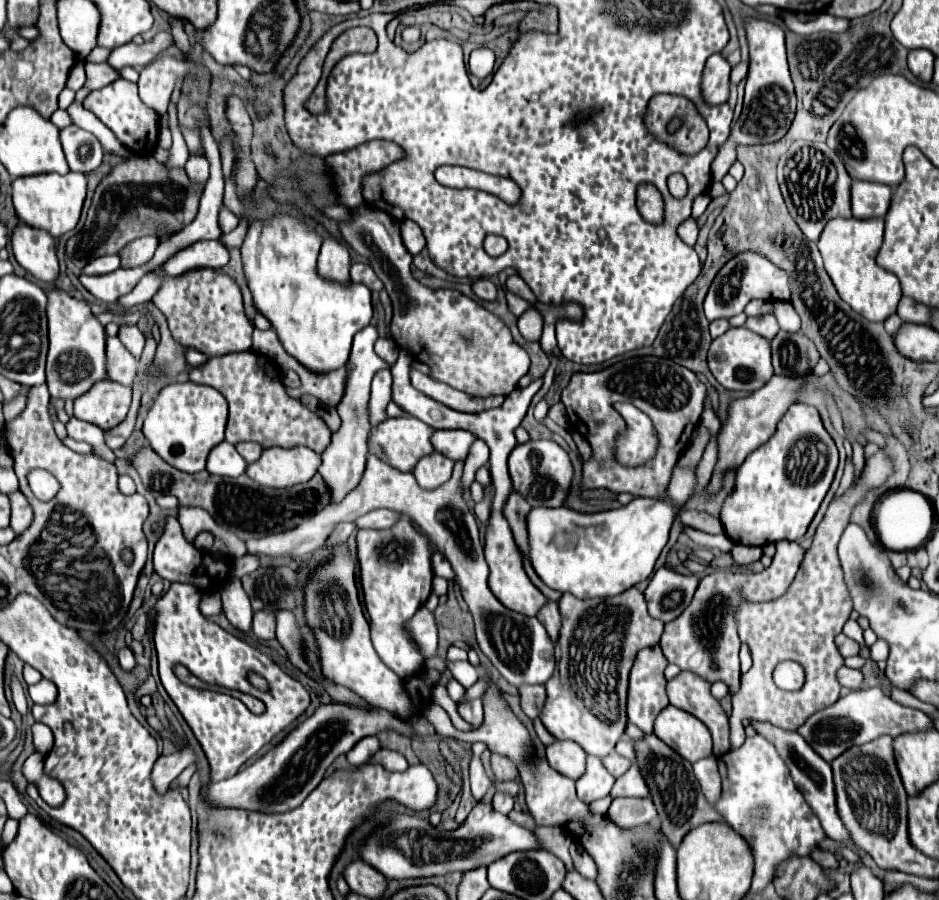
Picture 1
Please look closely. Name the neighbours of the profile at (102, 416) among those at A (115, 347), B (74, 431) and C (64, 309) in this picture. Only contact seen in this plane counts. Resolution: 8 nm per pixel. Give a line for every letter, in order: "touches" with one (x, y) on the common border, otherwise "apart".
A: touches (118, 382)
B: touches (90, 423)
C: touches (90, 388)

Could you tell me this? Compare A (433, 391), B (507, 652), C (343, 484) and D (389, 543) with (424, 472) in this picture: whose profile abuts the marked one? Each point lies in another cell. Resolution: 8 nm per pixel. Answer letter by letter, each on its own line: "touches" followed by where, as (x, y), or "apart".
A: apart
B: touches (435, 487)
C: apart
D: apart

